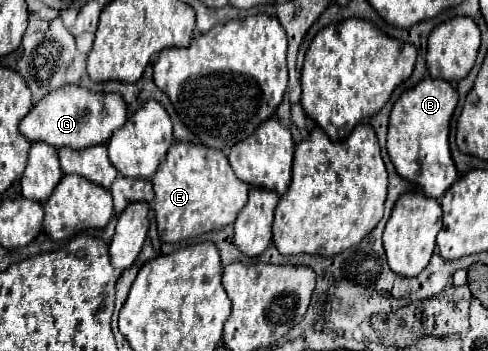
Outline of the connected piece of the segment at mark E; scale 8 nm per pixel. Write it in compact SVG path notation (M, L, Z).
M173 142L165 154L165 160L161 162L161 168L157 168L151 182L155 190L153 210L155 210L155 220L157 220L157 232L163 242L187 240L187 238L201 236L211 230L221 230L233 224L237 214L247 204L247 192L249 192L249 186L235 176L223 152L205 148L203 144L191 144L191 142Z

